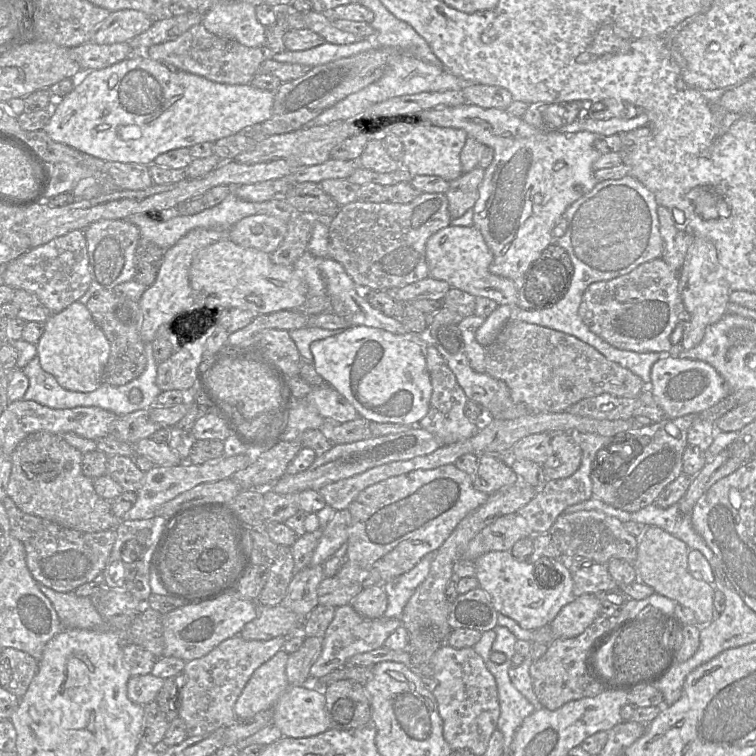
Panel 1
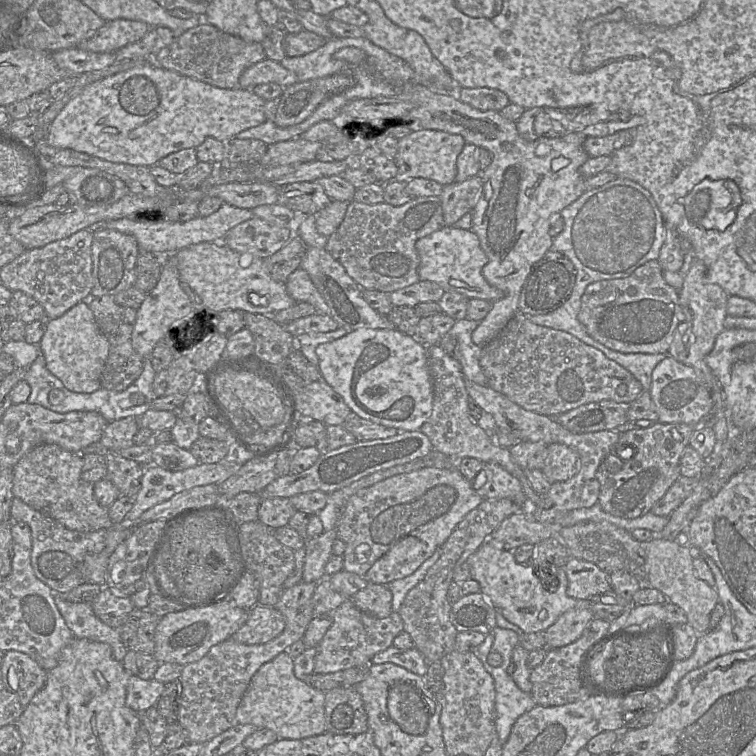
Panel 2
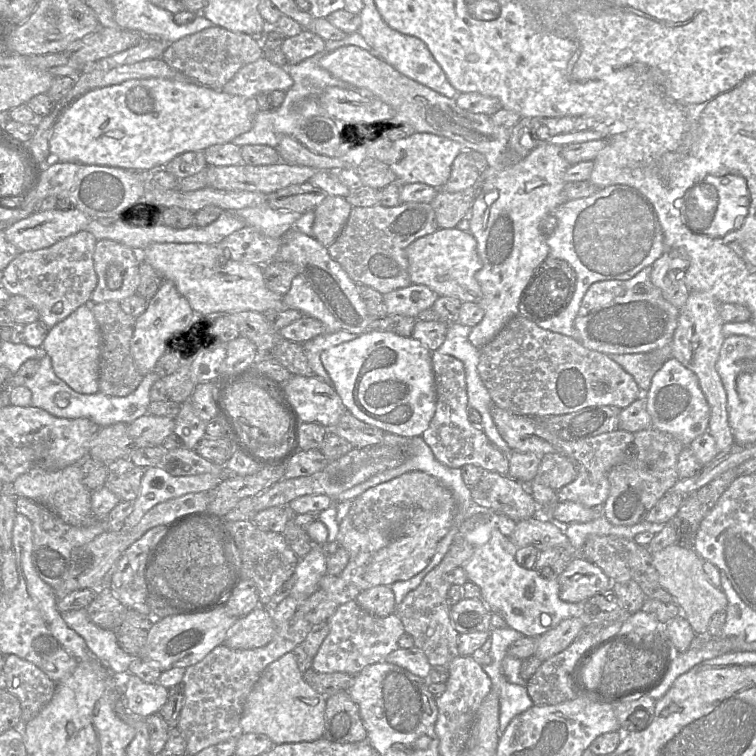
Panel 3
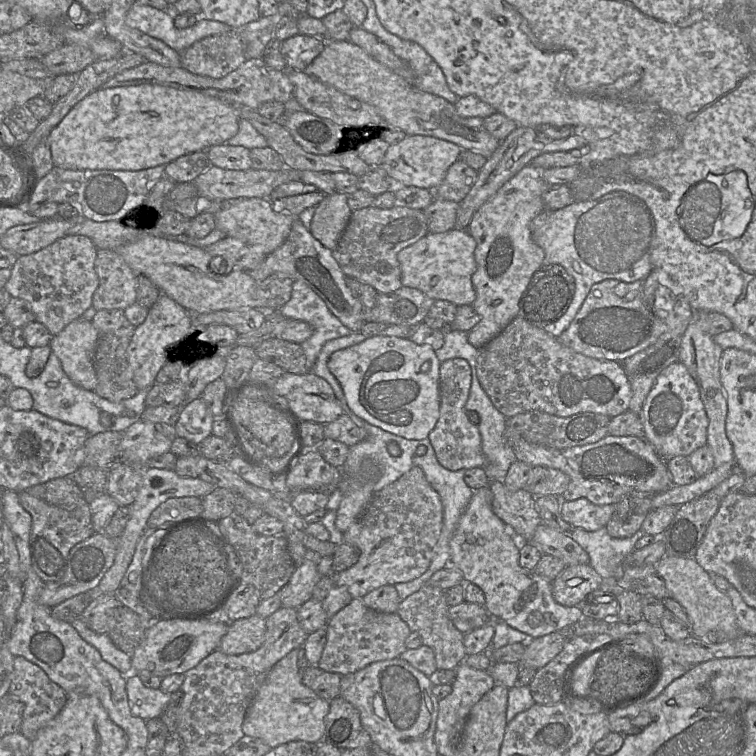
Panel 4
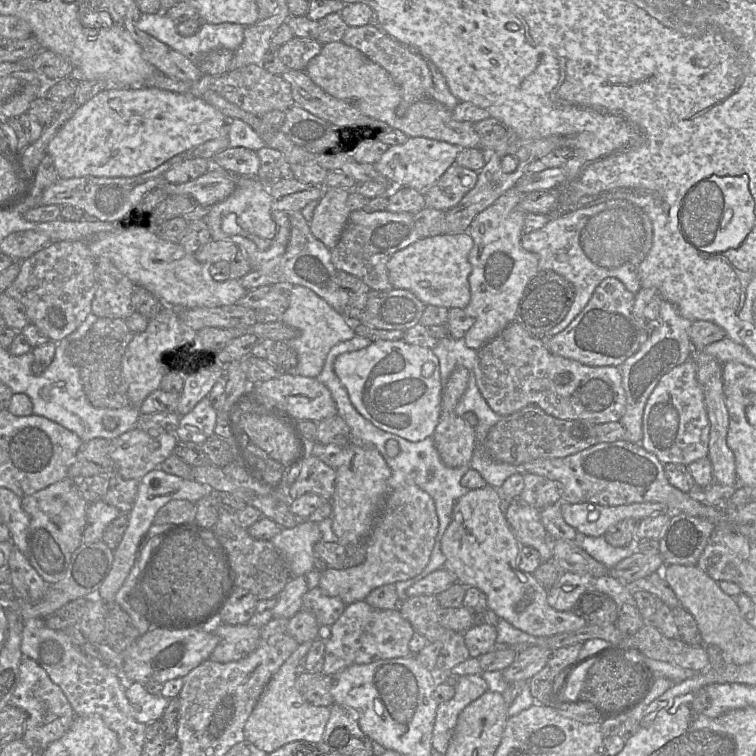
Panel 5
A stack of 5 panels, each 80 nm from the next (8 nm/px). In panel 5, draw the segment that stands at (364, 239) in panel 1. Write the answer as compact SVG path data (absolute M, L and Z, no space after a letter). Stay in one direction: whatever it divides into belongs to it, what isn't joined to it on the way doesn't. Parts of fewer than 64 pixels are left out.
M361 209L349 214L339 242L331 250L331 260L336 270L356 276L370 289L387 291L395 289L388 278L387 263L389 259L395 252L419 239L413 214L394 213L387 210L366 212Z

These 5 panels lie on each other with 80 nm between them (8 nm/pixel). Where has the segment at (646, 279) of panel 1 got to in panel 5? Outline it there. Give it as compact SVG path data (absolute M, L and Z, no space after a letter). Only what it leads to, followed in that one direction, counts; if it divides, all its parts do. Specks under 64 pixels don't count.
M615 277L605 278L595 289L591 299L576 318L559 334L547 337L548 350L557 356L572 359L588 366L616 366L635 354L650 337L650 327L645 321L638 321L633 314L635 295Z

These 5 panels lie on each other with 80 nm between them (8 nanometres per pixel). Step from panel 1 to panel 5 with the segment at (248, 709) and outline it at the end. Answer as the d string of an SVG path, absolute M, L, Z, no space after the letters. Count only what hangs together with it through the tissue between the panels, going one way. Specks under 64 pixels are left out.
M311 643L299 644L273 675L244 725L245 739L267 754L293 741L319 743L323 740L324 730L330 717L330 707L310 704L296 688L297 666L300 659L306 657Z

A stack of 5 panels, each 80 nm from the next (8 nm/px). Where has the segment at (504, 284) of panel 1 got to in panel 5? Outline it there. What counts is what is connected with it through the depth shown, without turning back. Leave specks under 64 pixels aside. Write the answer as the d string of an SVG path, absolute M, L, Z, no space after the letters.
M468 232L440 234L420 238L395 252L387 263L388 278L393 288L412 292L426 306L464 309L471 300L469 276L472 266L469 253L474 245Z

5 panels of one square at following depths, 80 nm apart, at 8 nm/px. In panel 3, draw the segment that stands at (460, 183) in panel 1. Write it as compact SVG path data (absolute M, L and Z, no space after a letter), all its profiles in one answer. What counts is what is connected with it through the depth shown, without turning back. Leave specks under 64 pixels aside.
M478 185L460 192L438 191L430 205L439 228L454 228L470 213L479 191Z

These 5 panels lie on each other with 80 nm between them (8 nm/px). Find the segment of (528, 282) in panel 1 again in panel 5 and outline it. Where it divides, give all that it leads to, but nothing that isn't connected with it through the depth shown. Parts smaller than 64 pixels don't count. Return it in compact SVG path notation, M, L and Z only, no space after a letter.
M539 270L529 281L519 305L515 321L535 338L547 339L547 332L567 315L574 299L574 287L552 270Z

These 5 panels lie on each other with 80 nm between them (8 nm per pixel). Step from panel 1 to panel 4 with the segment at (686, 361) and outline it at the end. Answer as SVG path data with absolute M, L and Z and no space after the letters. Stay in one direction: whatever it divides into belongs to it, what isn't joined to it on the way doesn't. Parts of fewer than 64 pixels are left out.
M680 361L670 364L656 378L642 408L643 438L667 461L676 456L689 457L707 444L708 416L700 390Z

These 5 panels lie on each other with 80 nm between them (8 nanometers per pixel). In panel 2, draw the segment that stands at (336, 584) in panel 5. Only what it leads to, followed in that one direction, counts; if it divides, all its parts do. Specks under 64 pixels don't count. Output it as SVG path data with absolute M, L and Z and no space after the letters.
M426 467L363 488L350 497L336 526L337 539L345 543L343 569L377 584L409 576L482 501L457 468Z

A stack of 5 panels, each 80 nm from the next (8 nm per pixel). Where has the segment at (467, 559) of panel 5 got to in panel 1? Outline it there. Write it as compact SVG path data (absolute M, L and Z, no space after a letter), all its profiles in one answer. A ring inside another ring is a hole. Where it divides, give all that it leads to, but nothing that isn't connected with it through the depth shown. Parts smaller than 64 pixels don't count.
M510 551L485 553L476 559L474 564L479 587L487 593L495 610L516 621L523 629L536 630L549 625L562 607L576 598L568 561L564 557L539 559L537 574L534 564L515 559ZM545 561L549 563L543 564ZM539 565L549 571L543 572L542 576L539 575Z

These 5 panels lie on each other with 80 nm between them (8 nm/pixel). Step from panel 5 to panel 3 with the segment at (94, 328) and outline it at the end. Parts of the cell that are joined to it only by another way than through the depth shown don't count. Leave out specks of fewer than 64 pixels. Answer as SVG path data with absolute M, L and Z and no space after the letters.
M115 301L95 304L93 315L101 334L101 353L99 362L99 392L113 397L126 397L132 394L143 379L131 354L131 339L135 329L135 319L126 314Z

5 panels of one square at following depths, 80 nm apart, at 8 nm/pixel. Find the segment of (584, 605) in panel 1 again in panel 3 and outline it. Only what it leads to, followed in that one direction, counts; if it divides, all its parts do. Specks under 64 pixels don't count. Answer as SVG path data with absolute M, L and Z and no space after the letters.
M581 617L568 618L536 638L534 655L544 661L566 649L586 626Z

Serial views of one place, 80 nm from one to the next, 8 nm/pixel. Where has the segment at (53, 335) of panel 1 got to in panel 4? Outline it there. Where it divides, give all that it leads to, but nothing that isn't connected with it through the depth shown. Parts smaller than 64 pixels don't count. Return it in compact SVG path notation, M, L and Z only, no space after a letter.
M81 317L53 336L49 343L69 379L89 391L94 391L97 384L94 369L97 340L98 334L92 322Z

